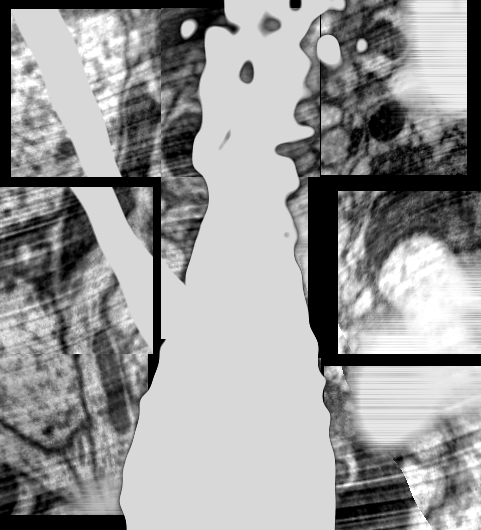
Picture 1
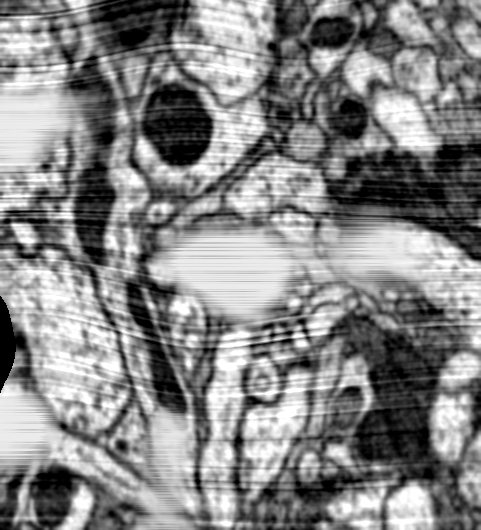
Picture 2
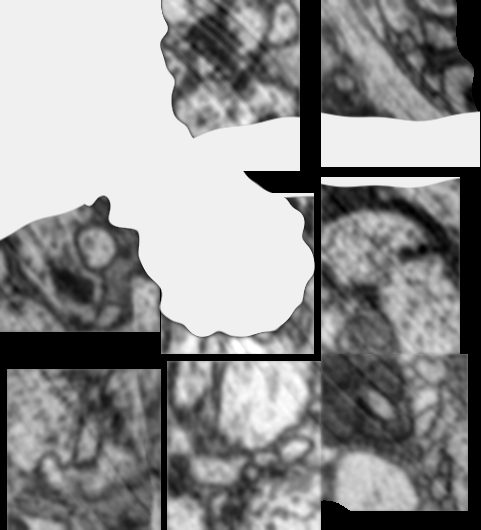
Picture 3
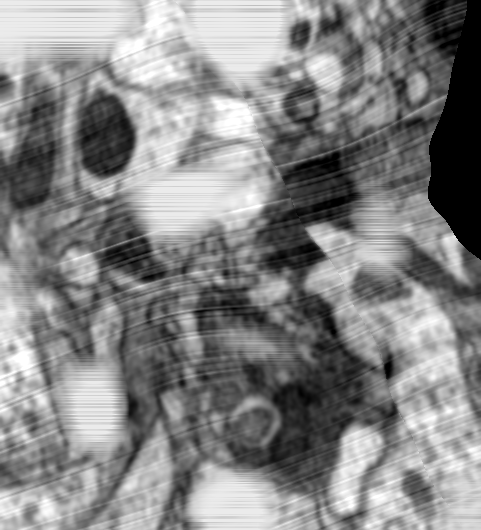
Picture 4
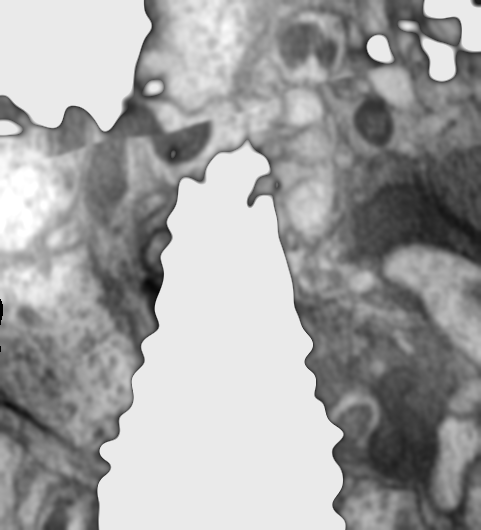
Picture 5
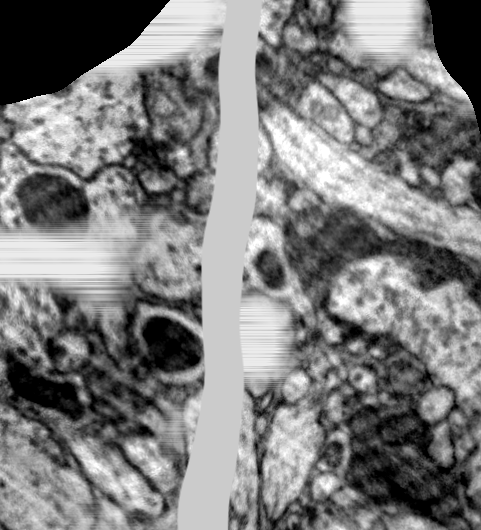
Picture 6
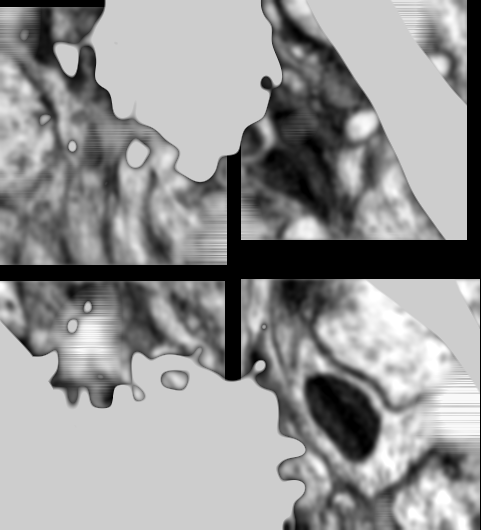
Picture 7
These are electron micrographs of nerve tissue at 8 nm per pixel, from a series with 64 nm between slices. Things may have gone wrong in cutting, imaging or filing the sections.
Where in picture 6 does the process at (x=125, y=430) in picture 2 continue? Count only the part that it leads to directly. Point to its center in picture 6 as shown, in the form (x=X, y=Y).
(x=114, y=523)

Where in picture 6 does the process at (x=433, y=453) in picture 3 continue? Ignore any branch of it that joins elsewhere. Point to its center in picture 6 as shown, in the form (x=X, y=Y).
(x=478, y=520)

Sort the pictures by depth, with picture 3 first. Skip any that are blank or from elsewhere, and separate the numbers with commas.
3, 6, 7, 2, 1, 5, 4

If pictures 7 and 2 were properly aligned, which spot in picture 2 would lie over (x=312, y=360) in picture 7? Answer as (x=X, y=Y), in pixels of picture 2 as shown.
(x=163, y=72)

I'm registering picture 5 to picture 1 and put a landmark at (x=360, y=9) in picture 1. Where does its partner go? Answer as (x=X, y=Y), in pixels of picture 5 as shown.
(x=283, y=14)

